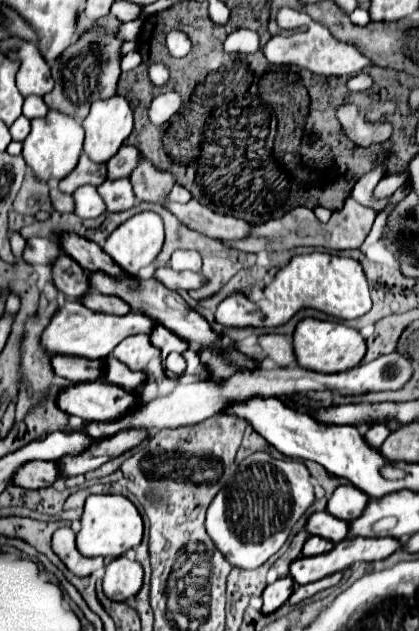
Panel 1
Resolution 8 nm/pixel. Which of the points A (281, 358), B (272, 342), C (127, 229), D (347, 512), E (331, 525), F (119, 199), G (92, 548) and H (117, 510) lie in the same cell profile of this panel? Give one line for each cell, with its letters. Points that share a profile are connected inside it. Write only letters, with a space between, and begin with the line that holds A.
A B
C
D
E
F
G H

